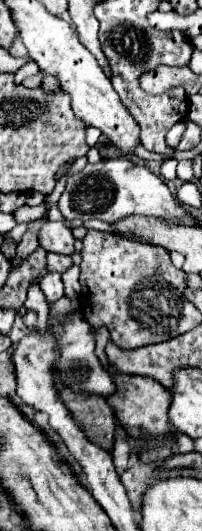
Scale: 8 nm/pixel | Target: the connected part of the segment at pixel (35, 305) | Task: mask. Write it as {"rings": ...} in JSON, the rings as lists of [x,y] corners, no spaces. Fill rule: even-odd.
{"rings":[[[32,284],[32,286],[30,286],[28,300],[26,300],[24,308],[36,312],[36,316],[38,316],[36,332],[38,332],[40,336],[44,336],[44,334],[46,334],[46,328],[48,328],[48,304],[46,304],[44,294],[42,294],[42,290],[38,288],[38,284]]]}

